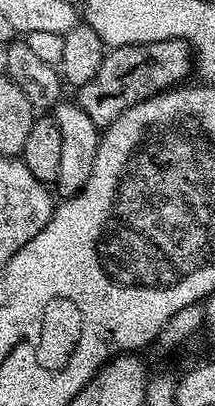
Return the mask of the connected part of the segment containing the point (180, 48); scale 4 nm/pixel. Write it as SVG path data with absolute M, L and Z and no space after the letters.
M162 40L144 44L126 44L120 48L110 49L104 55L100 68L85 86L77 90L77 102L81 110L89 116L101 130L112 124L129 106L145 102L158 92L182 85L188 79L192 68L193 49L184 40Z

